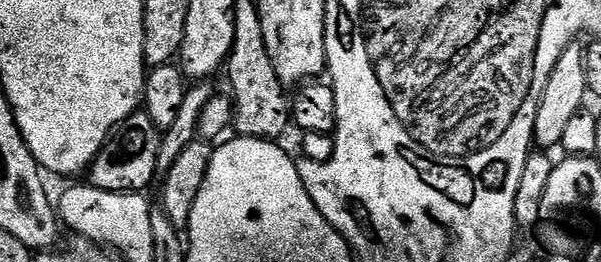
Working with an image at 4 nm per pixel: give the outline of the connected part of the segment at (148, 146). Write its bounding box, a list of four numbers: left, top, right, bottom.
[87,113,162,193]

